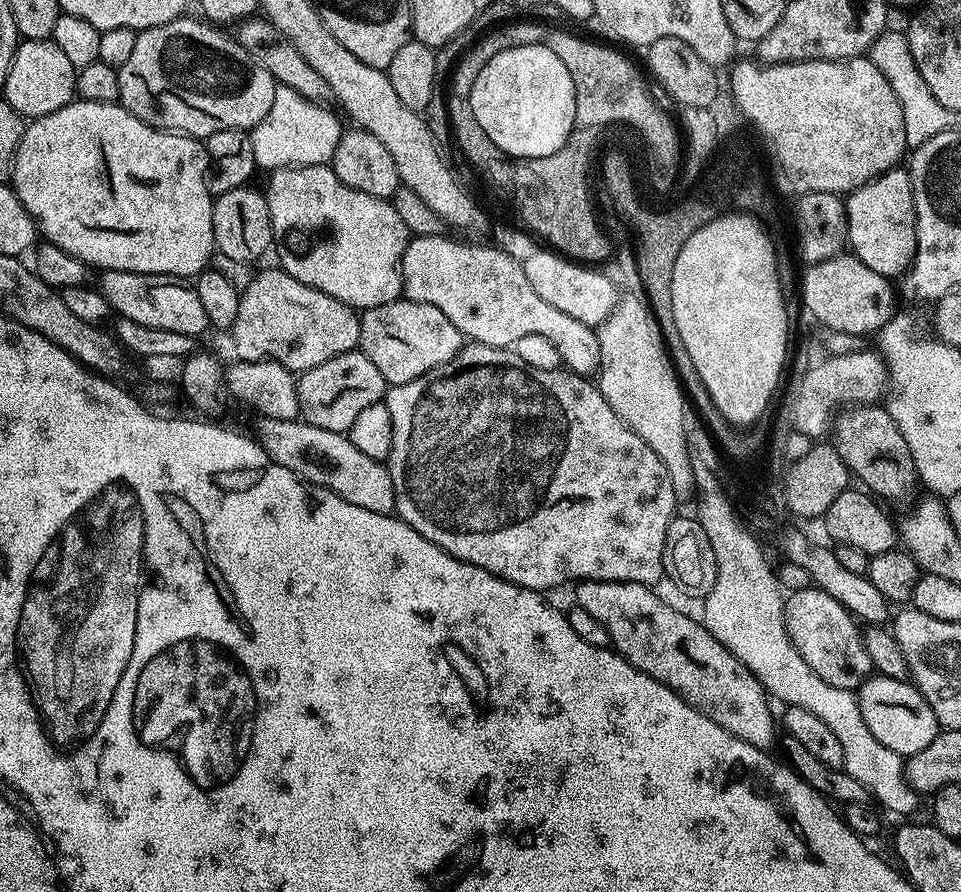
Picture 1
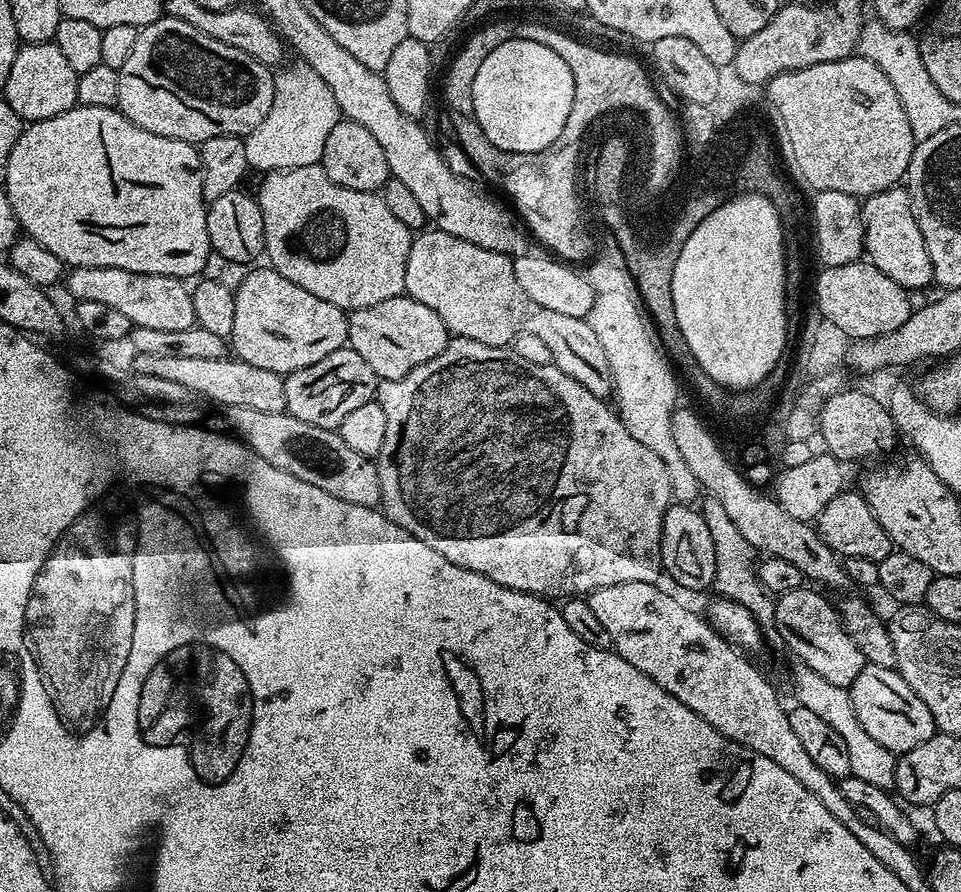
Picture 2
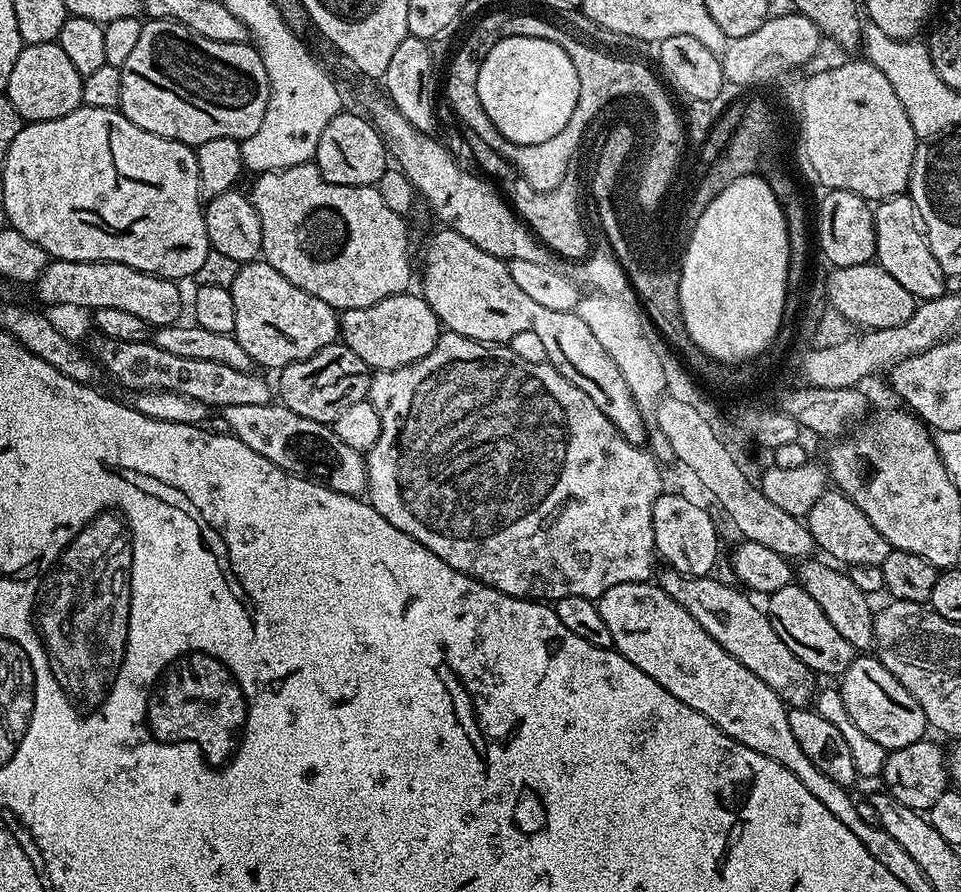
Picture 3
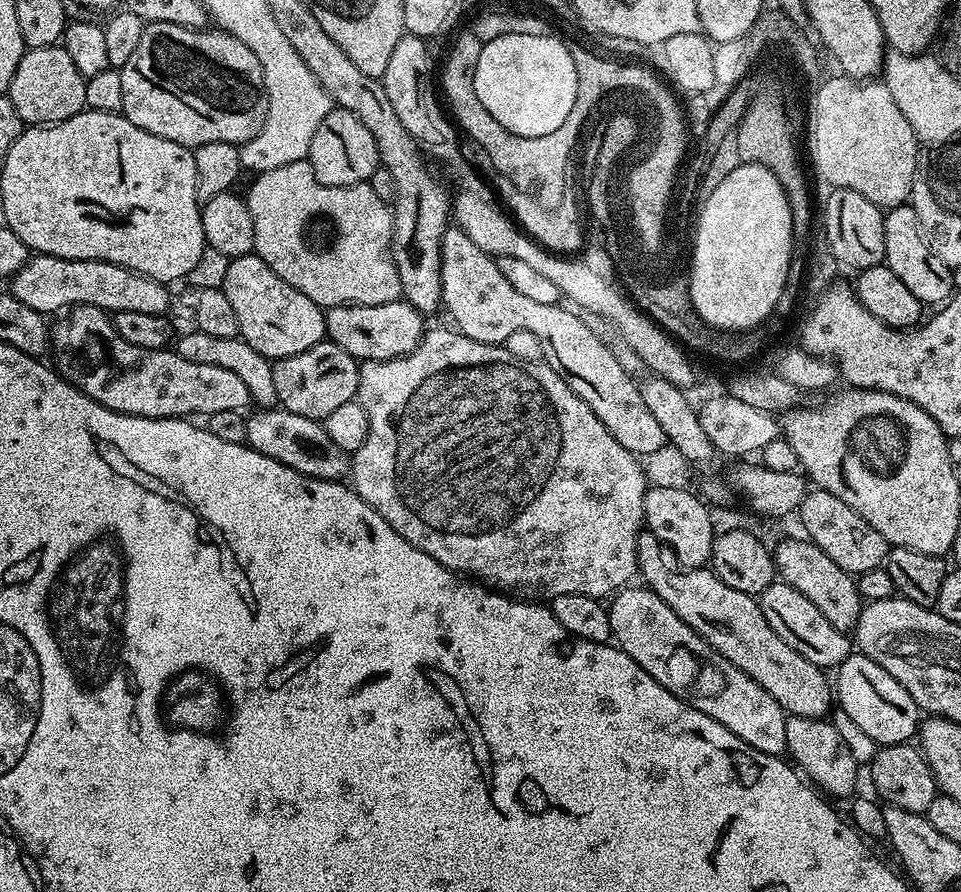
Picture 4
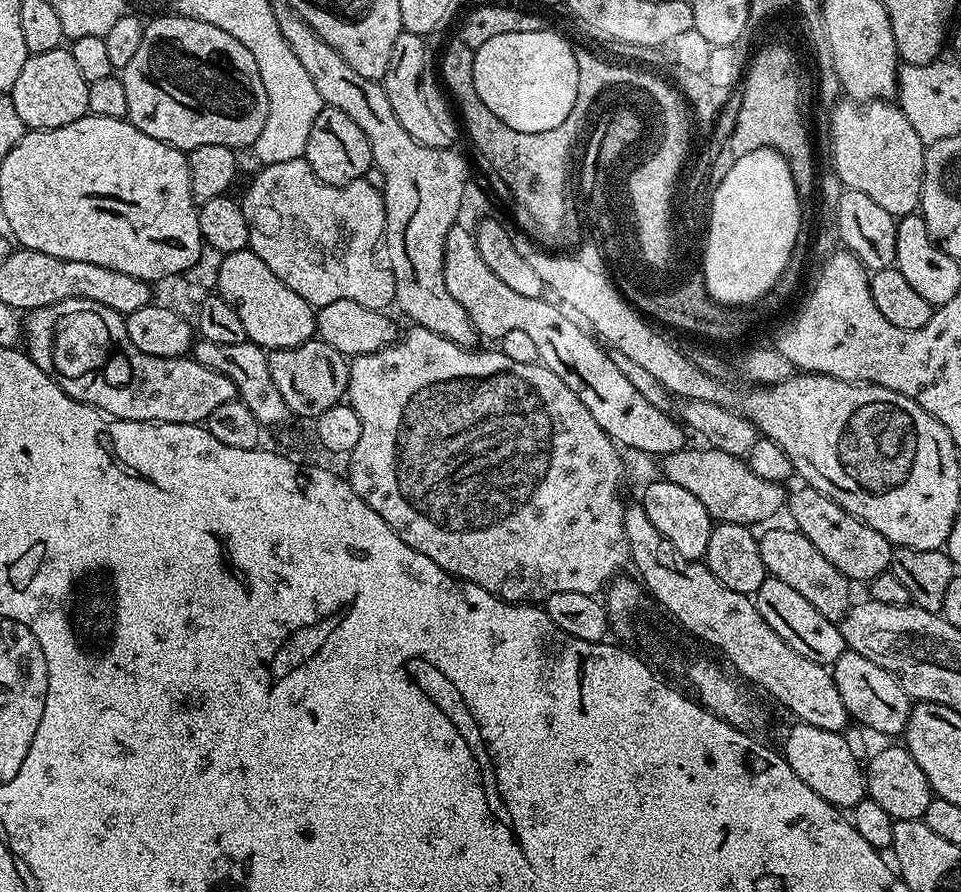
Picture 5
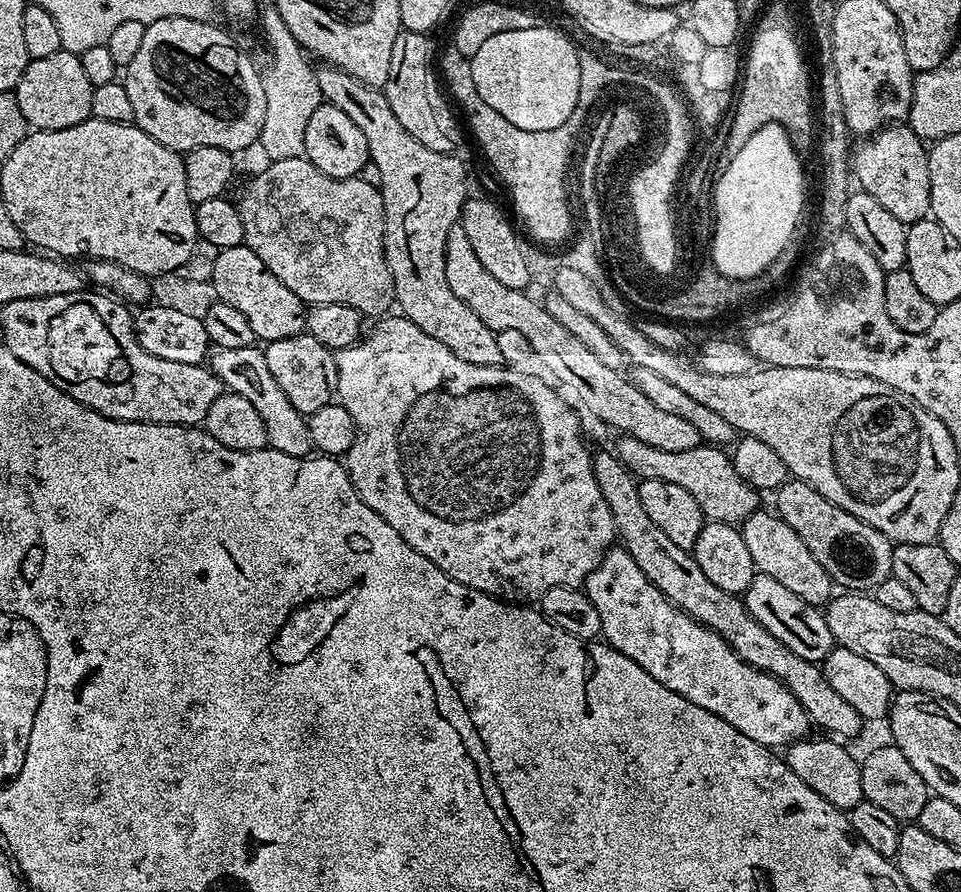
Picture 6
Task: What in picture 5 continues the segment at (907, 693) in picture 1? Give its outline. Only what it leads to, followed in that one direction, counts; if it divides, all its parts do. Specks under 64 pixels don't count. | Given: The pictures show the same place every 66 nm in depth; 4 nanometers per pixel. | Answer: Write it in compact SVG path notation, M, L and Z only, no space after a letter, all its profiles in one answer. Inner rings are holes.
M851 650L844 651L836 659L835 664L831 665L830 671L834 678L834 686L838 686L838 694L842 694L842 702L846 706L849 717L857 725L865 729L873 728L884 736L898 735L899 737L905 731L910 698L893 673L870 662L870 658L862 658L862 654Z

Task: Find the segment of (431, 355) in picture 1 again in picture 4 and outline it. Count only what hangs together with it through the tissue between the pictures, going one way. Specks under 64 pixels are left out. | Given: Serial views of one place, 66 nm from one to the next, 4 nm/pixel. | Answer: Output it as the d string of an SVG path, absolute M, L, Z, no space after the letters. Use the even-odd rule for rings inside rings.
M403 299L378 306L369 304L339 304L324 314L326 336L332 343L342 346L357 361L393 360L414 351L426 331L425 317L417 308Z

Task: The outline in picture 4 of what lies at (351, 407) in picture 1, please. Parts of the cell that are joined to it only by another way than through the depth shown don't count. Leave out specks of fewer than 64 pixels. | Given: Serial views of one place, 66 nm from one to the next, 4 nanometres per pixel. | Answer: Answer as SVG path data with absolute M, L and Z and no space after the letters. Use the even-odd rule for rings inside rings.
M325 338L319 344L302 350L302 354L287 356L272 365L274 390L279 407L286 412L302 414L302 418L323 421L326 414L337 406L357 399L356 391L360 385L360 364L342 346Z

